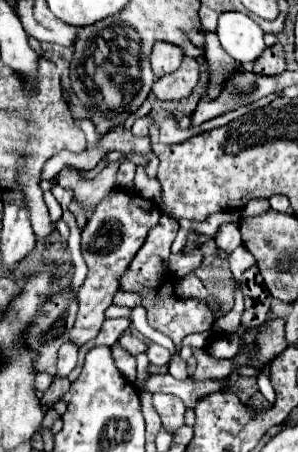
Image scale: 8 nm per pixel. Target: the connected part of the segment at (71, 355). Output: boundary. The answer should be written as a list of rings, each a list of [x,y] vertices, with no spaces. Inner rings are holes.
[[[65,342],[59,348],[59,362],[57,362],[57,376],[69,376],[69,372],[77,364],[77,352],[79,346],[75,342]]]

